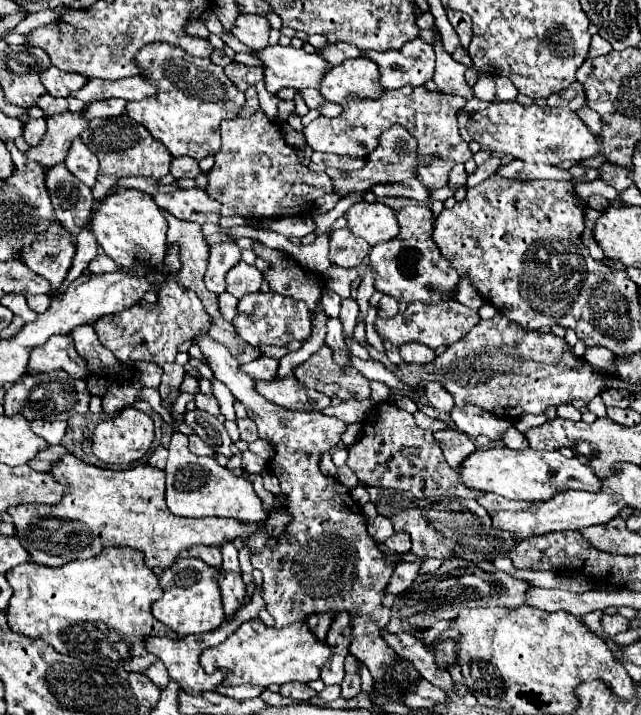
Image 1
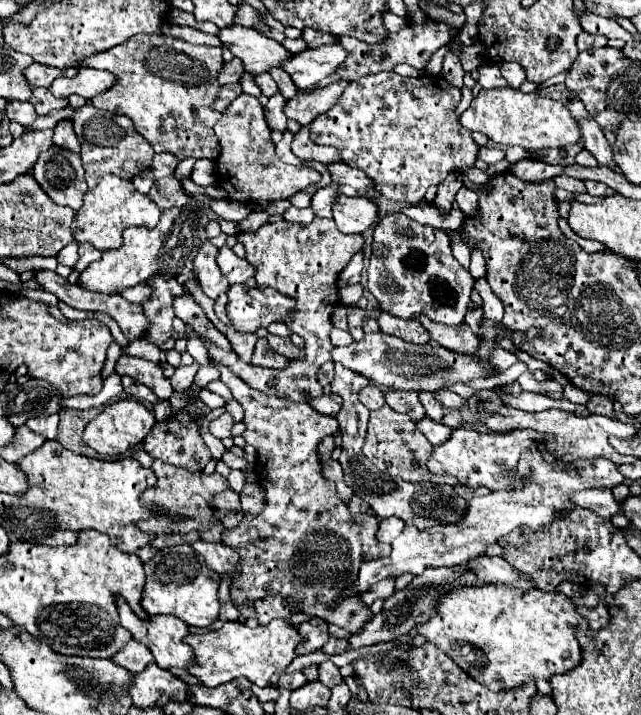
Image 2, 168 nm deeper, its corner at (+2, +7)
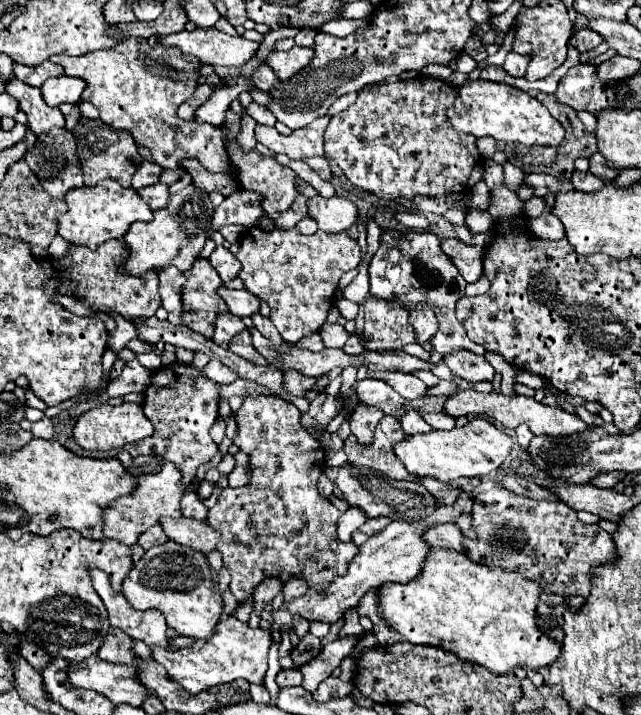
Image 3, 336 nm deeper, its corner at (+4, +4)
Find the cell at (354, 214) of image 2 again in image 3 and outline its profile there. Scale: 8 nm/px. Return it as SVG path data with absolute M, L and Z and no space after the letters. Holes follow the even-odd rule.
M312 197L308 199L308 215L314 215L318 227L328 233L348 231L358 223L358 207L344 197Z

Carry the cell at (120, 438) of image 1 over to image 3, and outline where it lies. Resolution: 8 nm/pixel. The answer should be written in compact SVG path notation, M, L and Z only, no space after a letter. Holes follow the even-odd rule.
M122 403L122 405L100 405L86 413L82 413L74 425L74 439L82 449L88 451L112 451L122 449L126 443L136 443L154 433L152 423L146 419L142 405L138 403Z

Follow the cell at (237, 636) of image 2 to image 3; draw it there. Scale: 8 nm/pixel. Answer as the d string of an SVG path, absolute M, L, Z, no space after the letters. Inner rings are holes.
M226 617L216 625L214 635L208 639L172 639L172 651L152 651L152 657L162 663L170 679L178 681L188 693L196 695L214 685L232 683L234 679L246 679L250 683L262 685L266 673L266 653L272 647L272 635L268 629L252 629L240 623L236 617Z

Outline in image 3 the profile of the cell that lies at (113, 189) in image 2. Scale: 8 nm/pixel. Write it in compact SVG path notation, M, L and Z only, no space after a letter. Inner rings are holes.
M112 179L100 181L94 187L68 191L66 205L68 211L58 217L58 233L72 245L84 245L92 251L110 239L122 239L134 221L152 221L152 209L140 199L138 191L132 187L124 189Z

